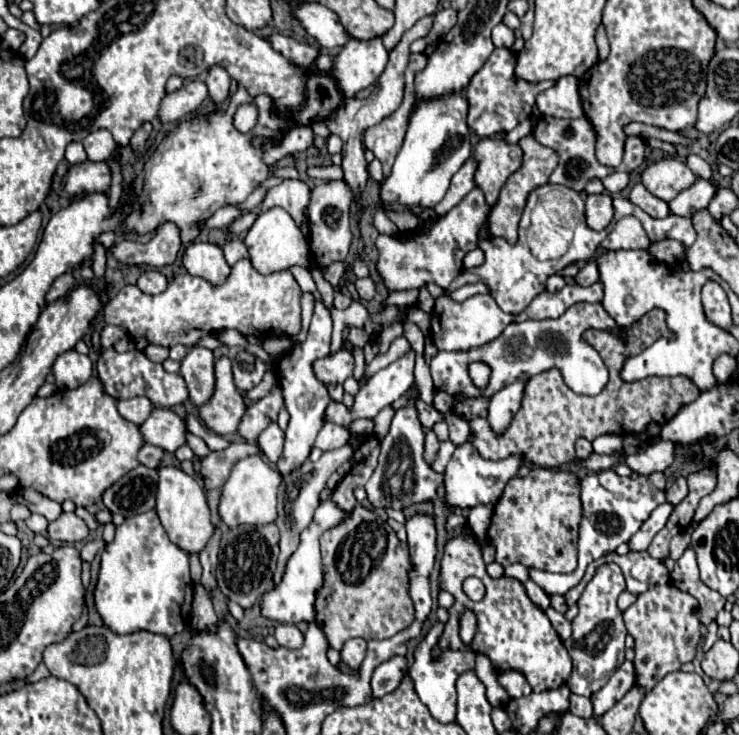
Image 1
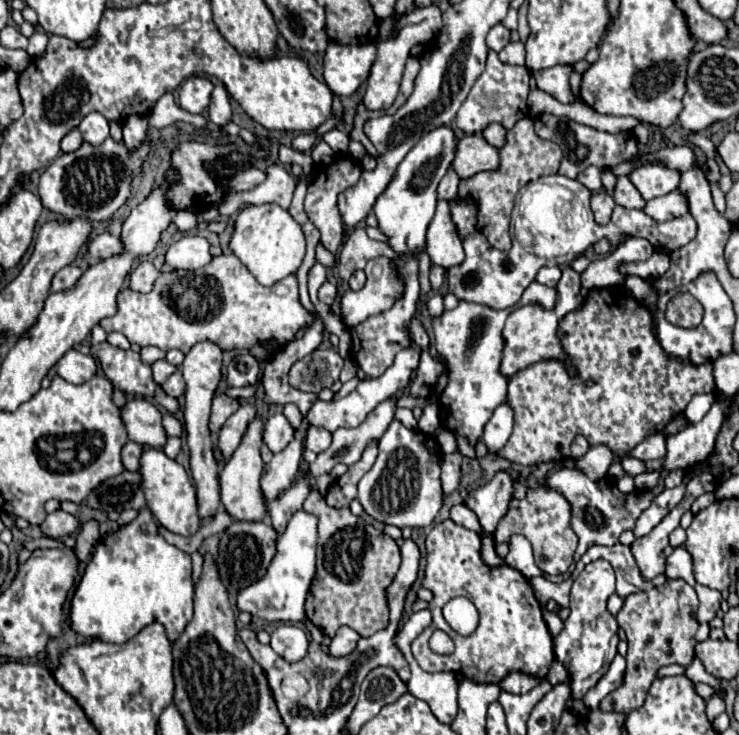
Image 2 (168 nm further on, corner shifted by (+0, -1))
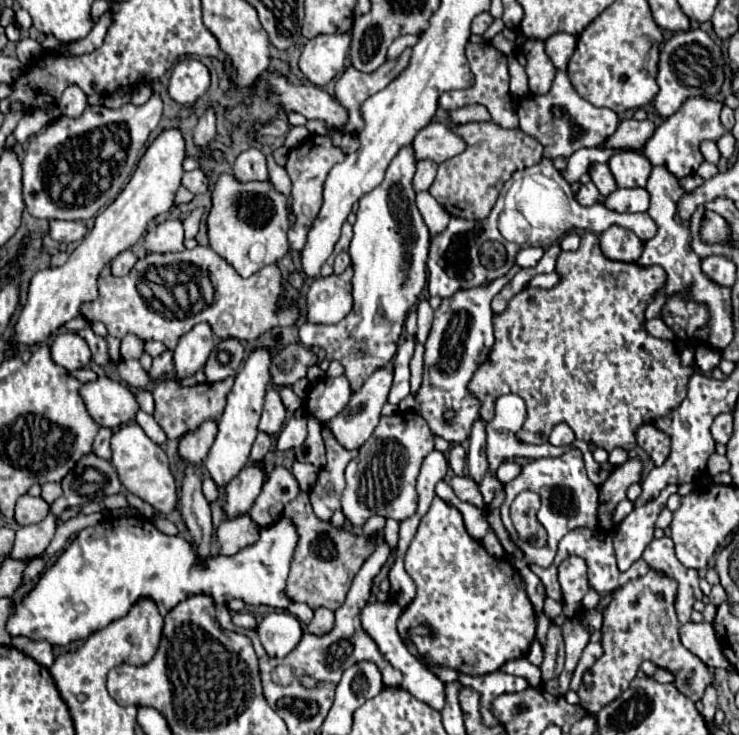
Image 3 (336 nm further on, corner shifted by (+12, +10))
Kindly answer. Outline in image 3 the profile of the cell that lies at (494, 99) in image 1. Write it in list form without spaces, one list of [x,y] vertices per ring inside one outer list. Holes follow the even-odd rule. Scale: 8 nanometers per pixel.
[[[470,43],[466,47],[466,55],[468,55],[468,61],[470,61],[470,69],[476,77],[474,85],[470,89],[462,89],[462,91],[446,91],[440,95],[440,107],[444,111],[454,111],[454,109],[460,109],[464,105],[472,105],[472,103],[480,103],[484,105],[490,115],[492,115],[492,121],[500,127],[516,127],[518,125],[518,117],[512,109],[512,95],[508,91],[508,83],[510,83],[510,75],[508,75],[508,61],[506,61],[506,55],[502,51],[498,51],[496,47],[488,45],[488,43]]]

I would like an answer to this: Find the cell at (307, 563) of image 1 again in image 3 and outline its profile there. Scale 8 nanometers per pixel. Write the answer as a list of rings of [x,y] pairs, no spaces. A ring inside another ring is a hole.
[[[110,517],[104,523],[82,529],[70,547],[58,557],[58,561],[40,577],[40,583],[24,599],[20,607],[14,607],[10,617],[22,635],[32,639],[46,639],[52,645],[66,645],[76,639],[87,639],[94,631],[110,625],[114,619],[122,619],[136,605],[140,597],[148,597],[158,605],[160,615],[170,613],[180,601],[196,593],[208,593],[216,603],[228,603],[230,599],[242,599],[248,605],[270,605],[278,609],[288,609],[290,599],[286,597],[286,579],[292,563],[292,553],[296,549],[298,533],[290,517],[280,517],[274,525],[260,531],[260,539],[238,551],[232,557],[212,557],[204,569],[198,561],[194,547],[182,537],[168,537],[160,533],[151,520],[140,517]]]

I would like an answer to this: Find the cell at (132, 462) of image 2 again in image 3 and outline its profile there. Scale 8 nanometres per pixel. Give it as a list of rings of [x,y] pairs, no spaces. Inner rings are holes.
[[[102,427],[94,439],[94,453],[106,461],[112,459],[112,449],[110,449],[110,439],[112,439],[112,429]]]

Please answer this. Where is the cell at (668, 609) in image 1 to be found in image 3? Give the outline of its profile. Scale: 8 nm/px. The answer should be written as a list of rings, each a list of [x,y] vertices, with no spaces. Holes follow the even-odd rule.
[[[650,569],[644,577],[636,581],[628,581],[628,585],[616,589],[612,593],[612,601],[604,607],[604,623],[602,623],[602,645],[604,655],[594,663],[590,671],[586,671],[582,685],[578,689],[580,705],[588,713],[598,713],[604,705],[612,703],[636,677],[642,661],[652,661],[658,667],[664,667],[674,673],[674,685],[692,701],[700,701],[706,685],[714,683],[714,673],[694,655],[690,653],[678,637],[680,621],[674,609],[676,601],[676,581],[660,571]]]

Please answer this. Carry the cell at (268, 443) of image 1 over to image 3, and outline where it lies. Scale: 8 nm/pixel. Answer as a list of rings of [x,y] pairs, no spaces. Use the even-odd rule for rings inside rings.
[[[270,389],[266,393],[266,401],[264,401],[264,411],[262,411],[262,419],[260,419],[260,431],[268,433],[268,435],[278,435],[282,425],[286,419],[286,409],[280,401],[280,395],[276,389]]]

